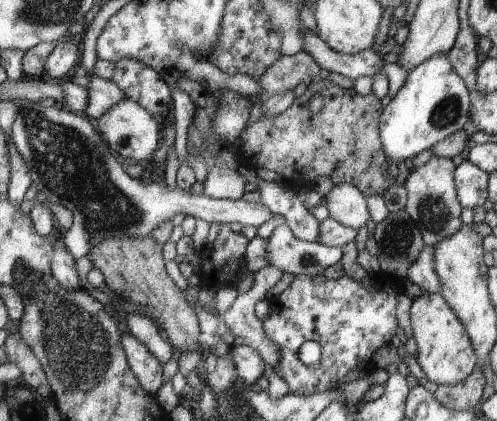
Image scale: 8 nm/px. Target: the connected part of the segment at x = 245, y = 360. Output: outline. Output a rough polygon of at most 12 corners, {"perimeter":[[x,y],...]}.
{"perimeter":[[233,345],[229,354],[238,378],[256,388],[266,364],[258,351]]}

